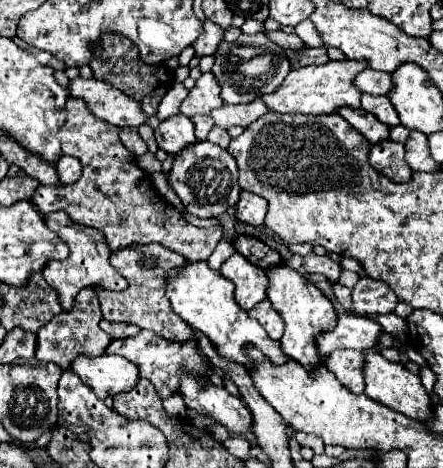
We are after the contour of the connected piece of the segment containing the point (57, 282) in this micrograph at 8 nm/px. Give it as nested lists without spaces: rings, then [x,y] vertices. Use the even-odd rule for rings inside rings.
[[[51,212],[51,216],[45,216],[45,224],[59,238],[63,238],[71,250],[71,254],[65,260],[53,260],[41,272],[43,278],[49,282],[49,286],[59,292],[59,300],[61,300],[63,310],[71,308],[73,298],[85,286],[103,286],[107,290],[125,290],[127,288],[127,280],[123,276],[119,276],[115,272],[115,268],[109,264],[111,250],[107,248],[107,242],[103,240],[103,234],[99,230],[71,222],[65,212]]]

